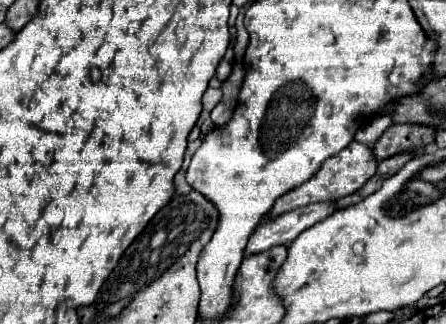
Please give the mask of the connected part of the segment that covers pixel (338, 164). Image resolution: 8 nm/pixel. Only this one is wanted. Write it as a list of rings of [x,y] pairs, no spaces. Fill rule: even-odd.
[[[350,142],[346,150],[342,150],[340,154],[328,158],[322,168],[308,180],[304,182],[302,186],[290,190],[288,194],[280,196],[276,200],[276,204],[272,206],[270,214],[264,218],[264,222],[268,220],[274,220],[276,216],[288,212],[288,210],[294,210],[294,208],[300,208],[300,206],[308,206],[312,202],[326,202],[326,200],[338,200],[338,198],[344,198],[352,192],[356,192],[360,186],[366,184],[366,180],[370,180],[370,176],[374,176],[378,168],[378,160],[374,160],[374,152],[370,146],[366,144],[360,144],[360,142]]]

